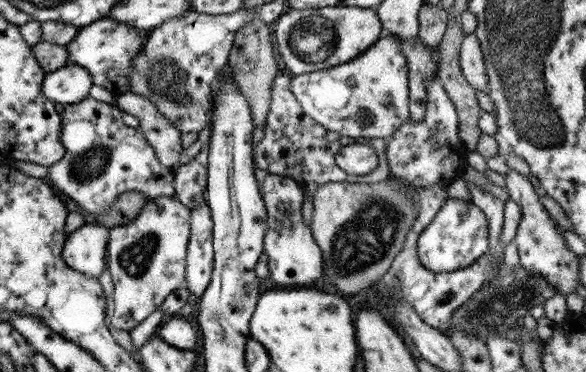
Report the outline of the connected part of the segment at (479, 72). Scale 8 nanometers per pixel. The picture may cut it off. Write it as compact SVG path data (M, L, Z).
M475 34L465 36L459 52L460 68L465 80L477 90L488 90L488 75L484 64L484 57Z

